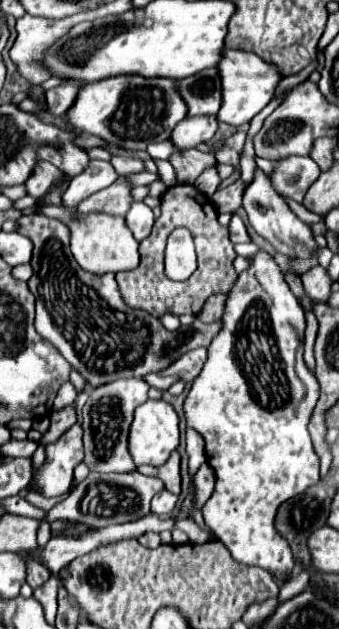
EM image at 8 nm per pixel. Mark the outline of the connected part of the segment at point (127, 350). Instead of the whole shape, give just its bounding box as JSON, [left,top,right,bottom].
[17,215,221,387]

